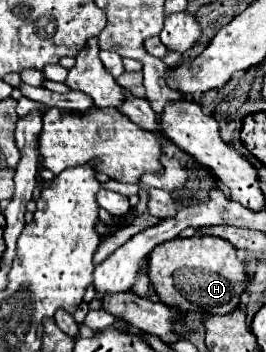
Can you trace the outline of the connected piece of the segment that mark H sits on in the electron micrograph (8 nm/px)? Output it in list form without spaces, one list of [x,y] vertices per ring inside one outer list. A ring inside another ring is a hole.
[[[175,237],[161,243],[151,251],[147,259],[147,275],[159,299],[165,305],[175,305],[183,313],[201,311],[201,313],[227,313],[233,311],[239,303],[239,295],[245,285],[245,269],[237,259],[231,243],[219,237]],[[179,269],[203,269],[203,271],[179,271]]]

